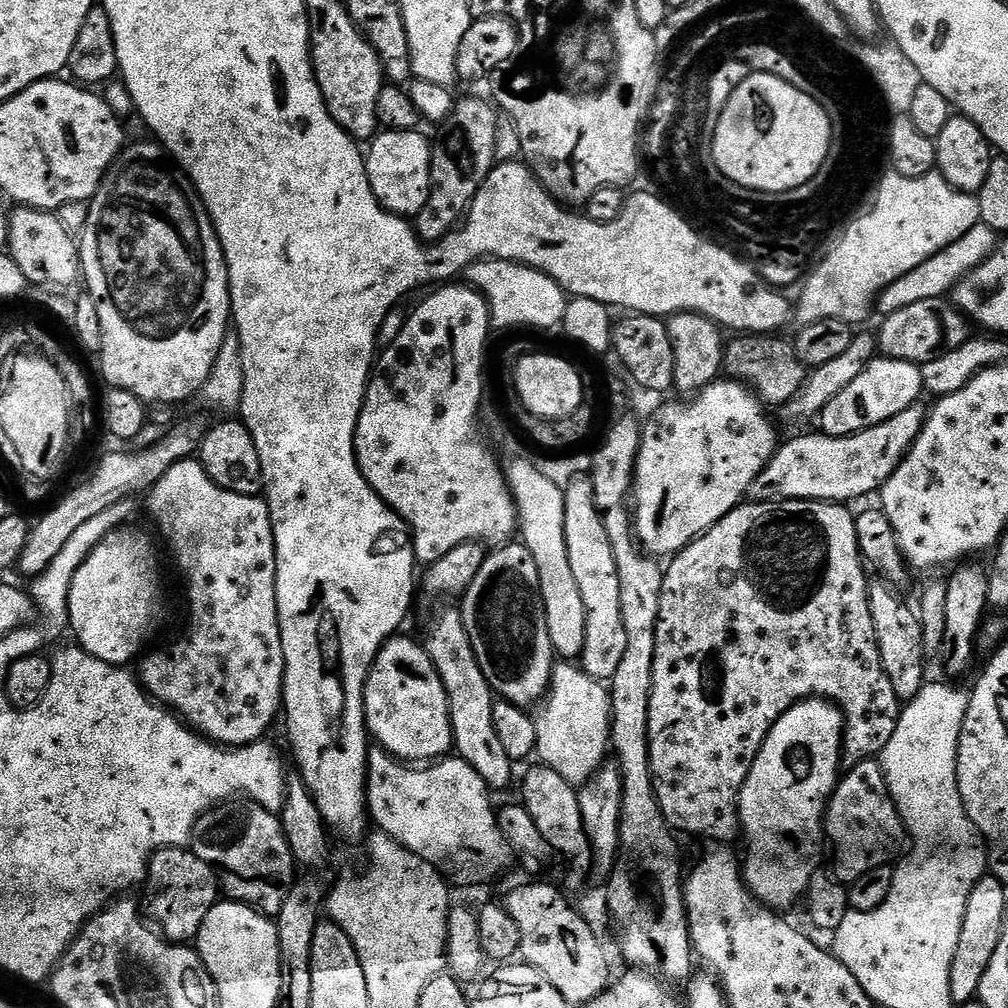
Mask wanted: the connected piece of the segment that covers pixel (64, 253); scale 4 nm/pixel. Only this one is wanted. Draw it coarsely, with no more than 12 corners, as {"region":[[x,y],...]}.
{"region":[[16,206],[6,252],[29,285],[71,289],[77,237],[56,212]]}

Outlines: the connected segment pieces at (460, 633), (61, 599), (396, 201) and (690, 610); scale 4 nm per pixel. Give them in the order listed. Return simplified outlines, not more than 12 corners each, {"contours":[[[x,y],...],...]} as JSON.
{"contours":[[[459,607],[426,647],[448,695],[455,755],[510,787],[497,697]],[[129,498],[74,530],[31,581],[44,620],[65,627],[74,574],[136,512]],[[384,130],[364,165],[377,202],[414,218],[428,205],[432,144]],[[741,502],[671,557],[650,766],[677,833],[741,839],[800,700],[879,757],[856,516]]]}

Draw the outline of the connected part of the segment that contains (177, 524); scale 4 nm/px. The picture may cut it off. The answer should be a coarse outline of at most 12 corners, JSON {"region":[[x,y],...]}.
{"region":[[196,458],[146,499],[192,621],[138,679],[217,746],[284,702],[276,539]]}

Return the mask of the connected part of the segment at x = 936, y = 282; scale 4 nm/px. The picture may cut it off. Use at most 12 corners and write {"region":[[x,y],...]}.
{"region":[[979,223],[890,282],[878,297],[886,317],[947,297],[995,249]]}

